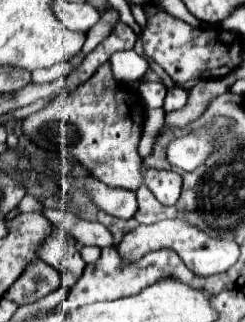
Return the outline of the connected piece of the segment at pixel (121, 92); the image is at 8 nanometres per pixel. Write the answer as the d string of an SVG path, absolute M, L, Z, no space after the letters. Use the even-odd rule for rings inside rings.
M104 63L74 93L58 95L44 109L22 119L22 133L46 153L68 153L88 171L88 175L104 181L108 187L136 191L140 185L146 185L160 203L174 205L182 189L182 177L178 173L152 169L140 173L142 159L138 155L138 141L146 121L146 105L142 99L130 95L136 93L128 85L118 83L110 63Z

